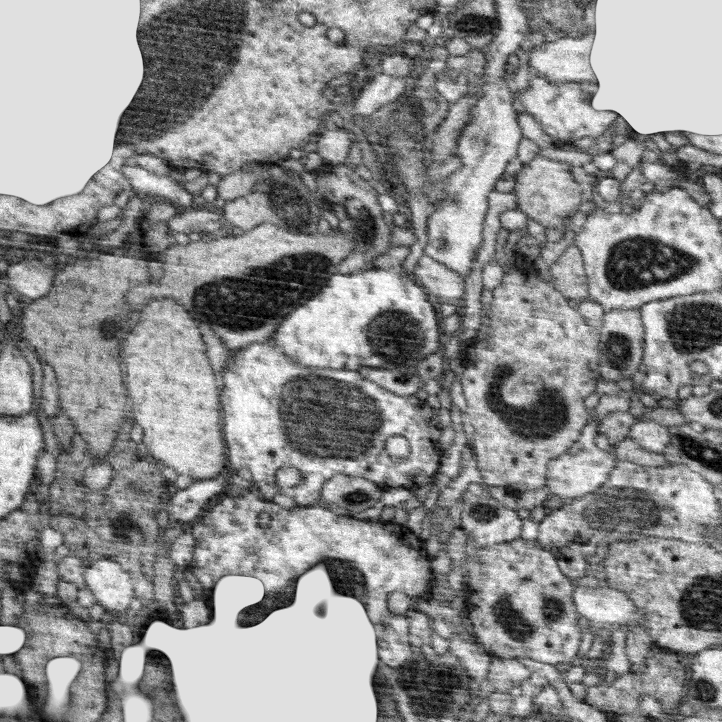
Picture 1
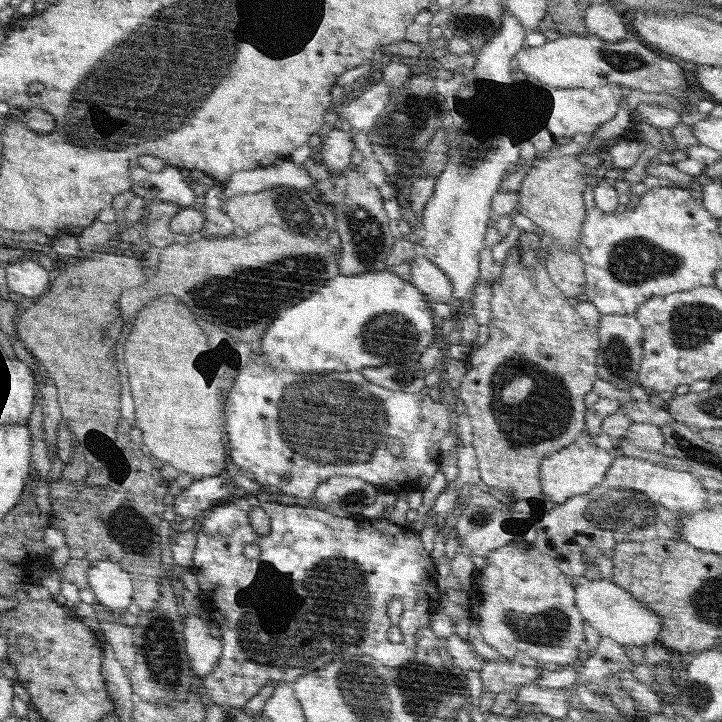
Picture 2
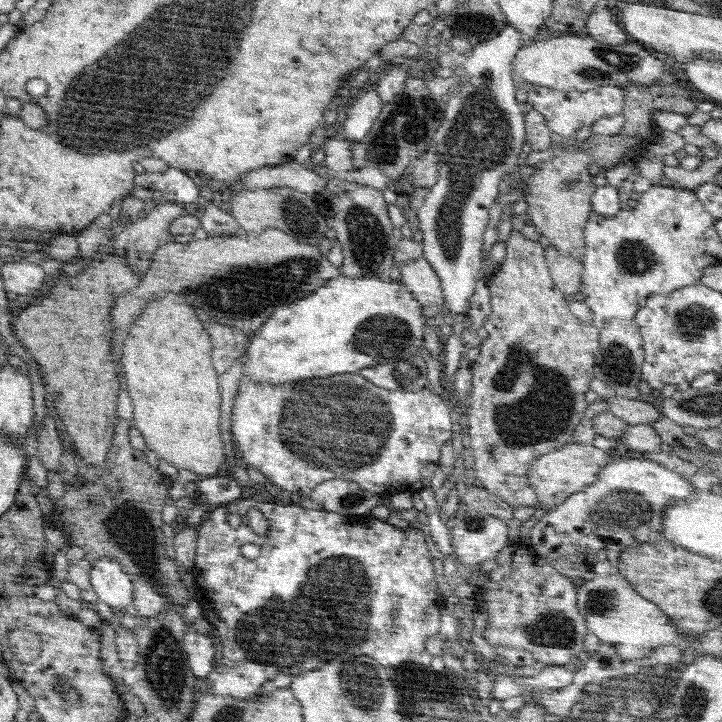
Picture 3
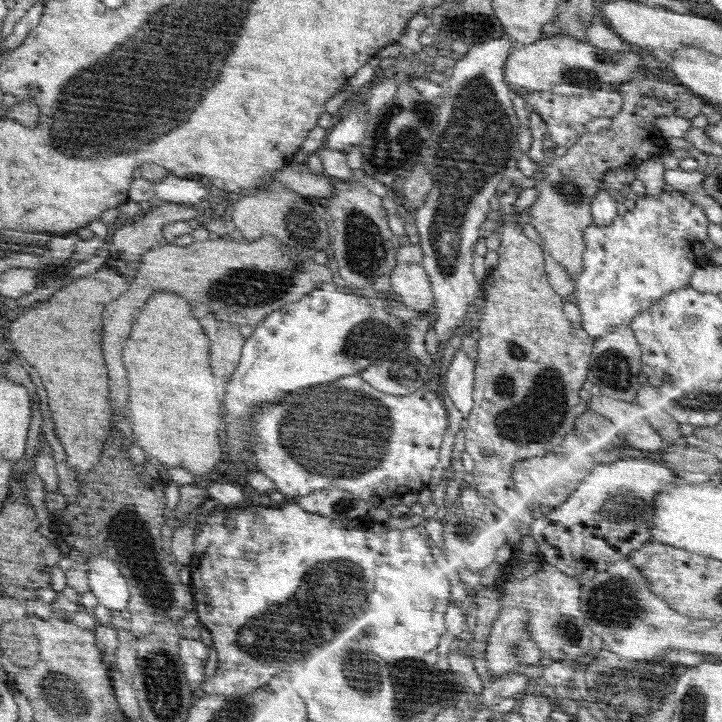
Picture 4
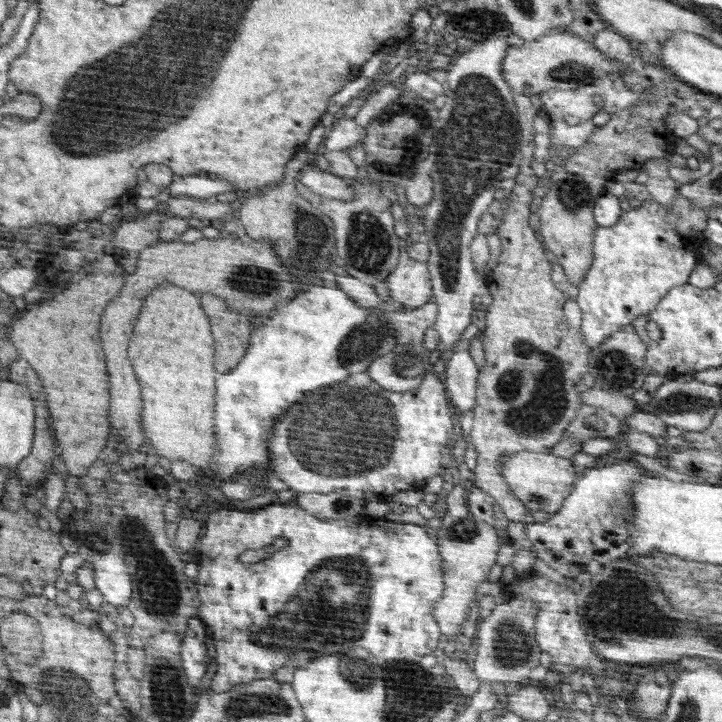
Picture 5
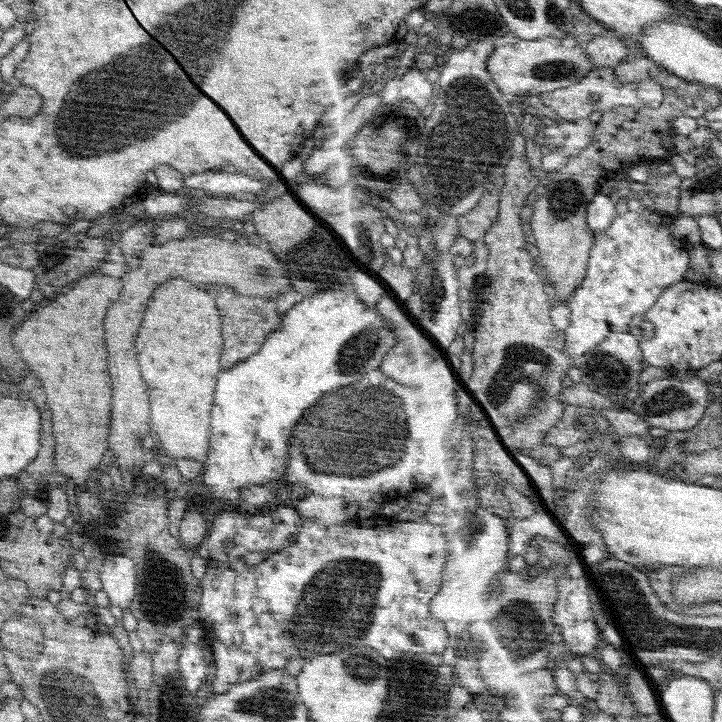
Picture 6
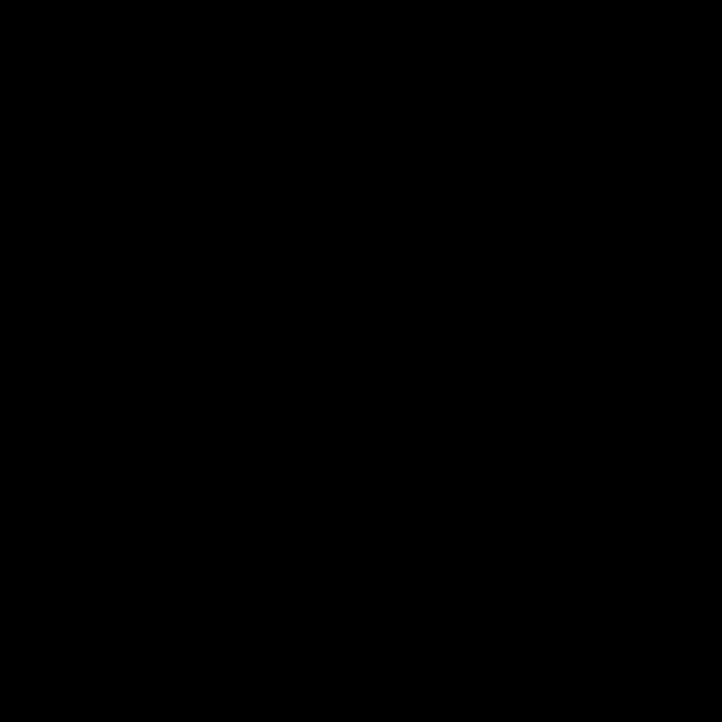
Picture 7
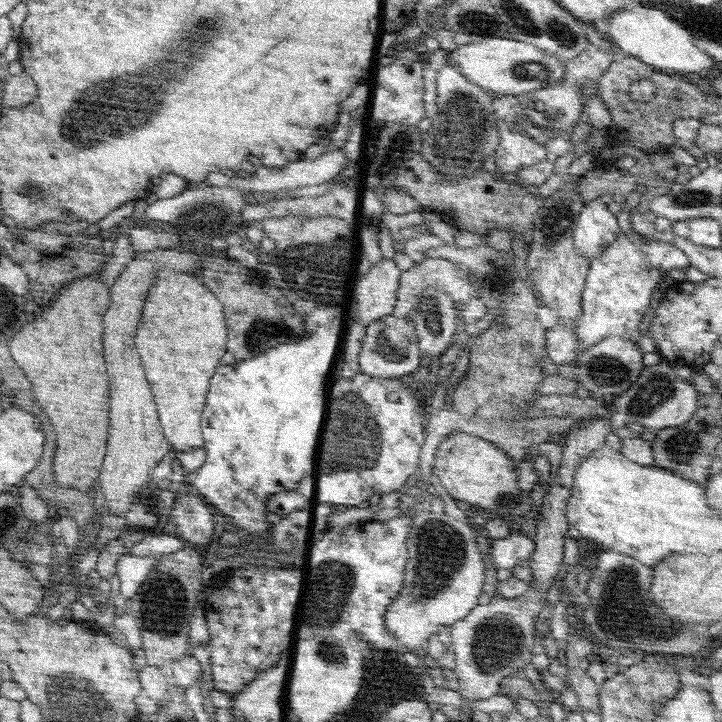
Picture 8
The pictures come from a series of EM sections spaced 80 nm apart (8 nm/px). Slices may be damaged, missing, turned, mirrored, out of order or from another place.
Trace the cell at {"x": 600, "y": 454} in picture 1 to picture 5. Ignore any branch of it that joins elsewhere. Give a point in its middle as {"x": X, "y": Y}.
{"x": 542, "y": 481}

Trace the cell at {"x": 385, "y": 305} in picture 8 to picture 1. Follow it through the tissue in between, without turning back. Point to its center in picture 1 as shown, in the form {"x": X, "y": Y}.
{"x": 440, "y": 279}

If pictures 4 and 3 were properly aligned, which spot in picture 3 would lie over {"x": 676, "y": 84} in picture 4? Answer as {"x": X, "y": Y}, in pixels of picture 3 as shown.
{"x": 680, "y": 81}

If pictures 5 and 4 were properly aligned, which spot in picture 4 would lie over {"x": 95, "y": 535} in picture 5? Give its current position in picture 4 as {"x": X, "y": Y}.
{"x": 91, "y": 538}

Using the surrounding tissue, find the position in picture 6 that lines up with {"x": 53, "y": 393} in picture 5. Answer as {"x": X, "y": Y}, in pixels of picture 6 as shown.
{"x": 58, "y": 394}

